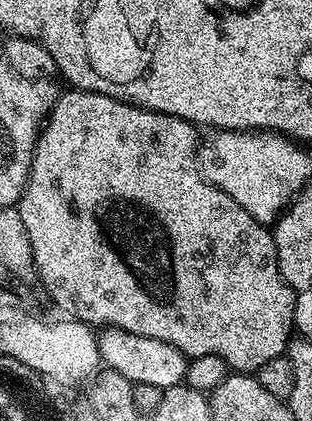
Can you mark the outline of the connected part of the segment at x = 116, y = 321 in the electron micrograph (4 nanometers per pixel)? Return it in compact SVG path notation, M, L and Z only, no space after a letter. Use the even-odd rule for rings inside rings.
M64 89L40 129L39 139L35 142L35 154L31 157L27 186L23 189L17 207L34 250L38 281L43 281L48 296L61 309L68 310L66 313L72 319L92 328L124 330L173 344L173 348L187 355L188 359L221 356L221 360L225 360L232 371L254 372L266 361L286 355L293 338L295 293L284 280L279 267L274 233L264 223L253 220L253 216L249 216L249 212L245 212L245 208L241 208L233 196L208 182L199 171L197 147L201 138L195 134L198 134L196 127L177 116L146 110L101 92Z

